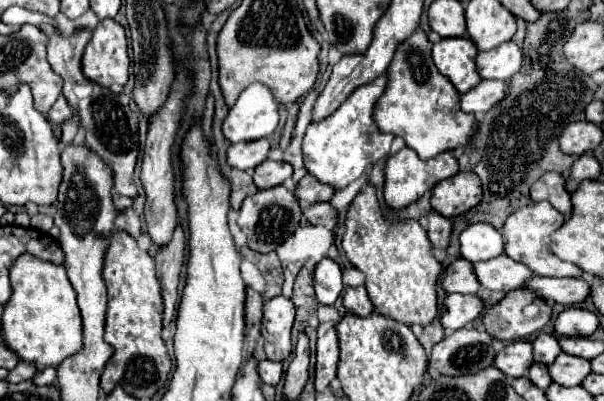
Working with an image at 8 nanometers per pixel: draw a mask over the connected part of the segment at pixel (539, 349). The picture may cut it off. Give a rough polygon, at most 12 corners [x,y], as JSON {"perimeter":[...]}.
{"perimeter":[[539,334],[535,362],[551,364],[561,354],[555,336]]}

